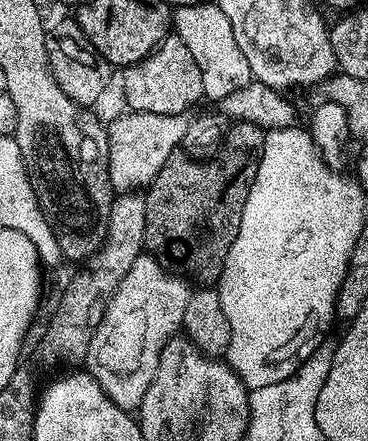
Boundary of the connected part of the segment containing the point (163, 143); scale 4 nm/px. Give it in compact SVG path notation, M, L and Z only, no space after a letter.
M127 110L114 124L109 124L110 136L110 185L118 193L130 193L135 189L149 187L151 181L160 173L164 161L182 145L191 116L165 115L164 113L144 113Z

